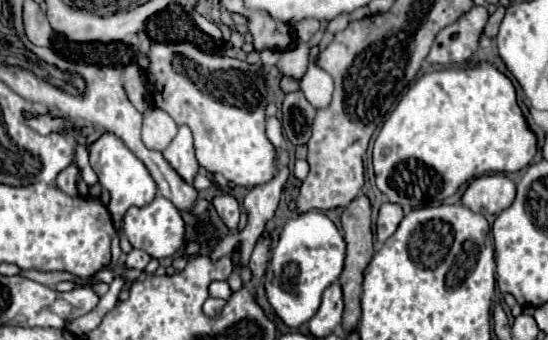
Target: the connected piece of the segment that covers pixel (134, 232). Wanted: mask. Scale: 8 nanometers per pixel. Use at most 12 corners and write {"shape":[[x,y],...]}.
{"shape":[[156,196],[124,214],[132,248],[152,258],[186,244],[186,226],[170,200]]}

